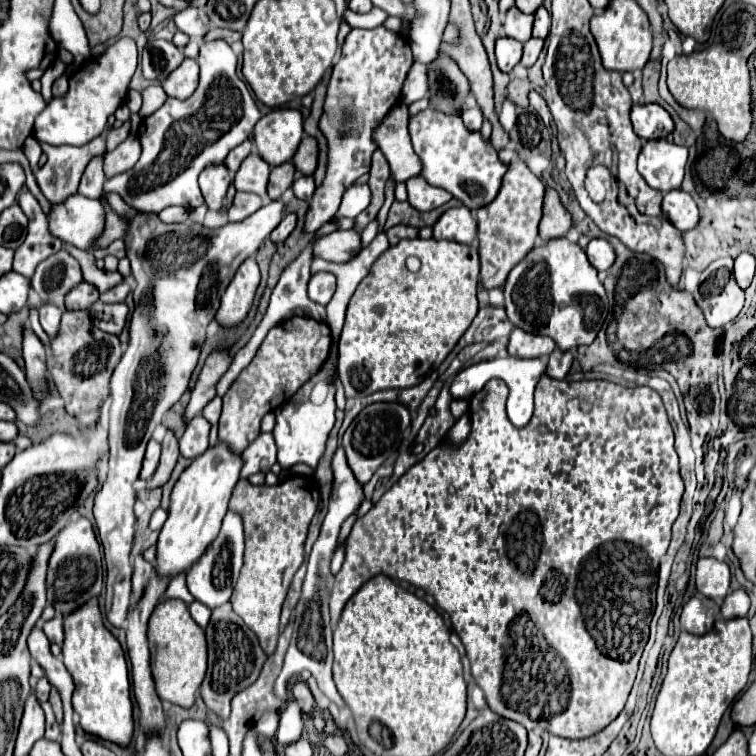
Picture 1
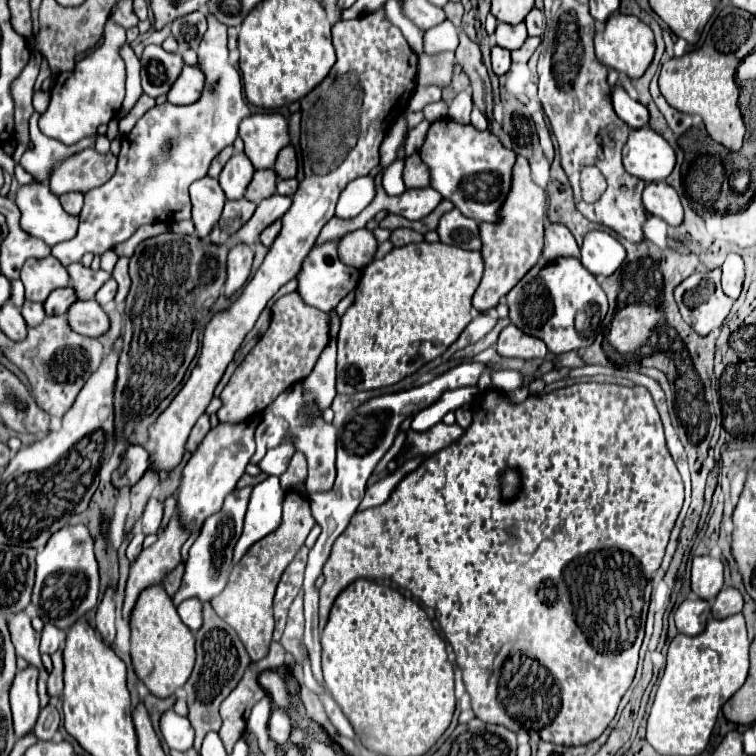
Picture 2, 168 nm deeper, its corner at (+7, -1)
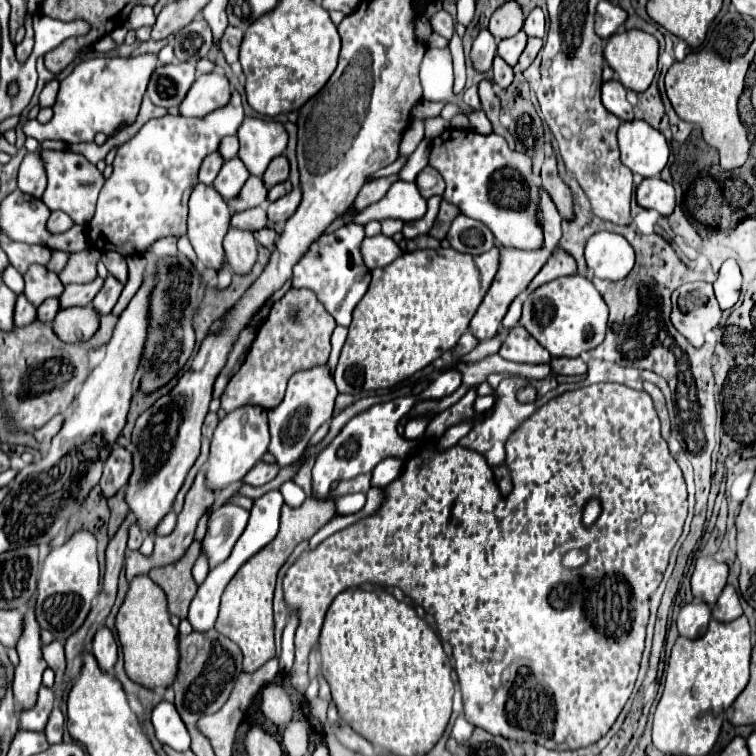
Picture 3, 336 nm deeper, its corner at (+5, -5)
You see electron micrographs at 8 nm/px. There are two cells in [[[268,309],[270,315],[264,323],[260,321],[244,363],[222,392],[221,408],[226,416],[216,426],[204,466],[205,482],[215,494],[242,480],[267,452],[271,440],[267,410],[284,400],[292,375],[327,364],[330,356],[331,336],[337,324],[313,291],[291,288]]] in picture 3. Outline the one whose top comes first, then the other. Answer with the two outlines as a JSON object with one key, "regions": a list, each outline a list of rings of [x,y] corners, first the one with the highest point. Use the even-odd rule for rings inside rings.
{"regions":[[[[291,288],[282,299],[270,305],[268,309],[270,309],[270,315],[266,317],[264,323],[260,321],[256,339],[246,354],[244,363],[241,363],[240,369],[228,381],[227,387],[222,392],[221,408],[226,414],[244,406],[258,406],[264,410],[275,409],[284,400],[287,383],[292,375],[328,362],[331,352],[331,336],[337,324],[313,294],[313,291],[305,288]]],[[[244,406],[227,413],[216,426],[204,466],[209,490],[217,494],[230,484],[242,480],[267,452],[270,440],[267,410],[258,406]]]]}

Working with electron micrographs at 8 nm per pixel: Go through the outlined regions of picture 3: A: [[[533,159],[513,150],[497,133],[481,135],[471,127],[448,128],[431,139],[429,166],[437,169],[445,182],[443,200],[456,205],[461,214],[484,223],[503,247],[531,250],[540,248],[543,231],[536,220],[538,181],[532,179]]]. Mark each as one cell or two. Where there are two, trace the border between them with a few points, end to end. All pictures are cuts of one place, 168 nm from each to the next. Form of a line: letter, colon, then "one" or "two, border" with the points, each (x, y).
A: one

